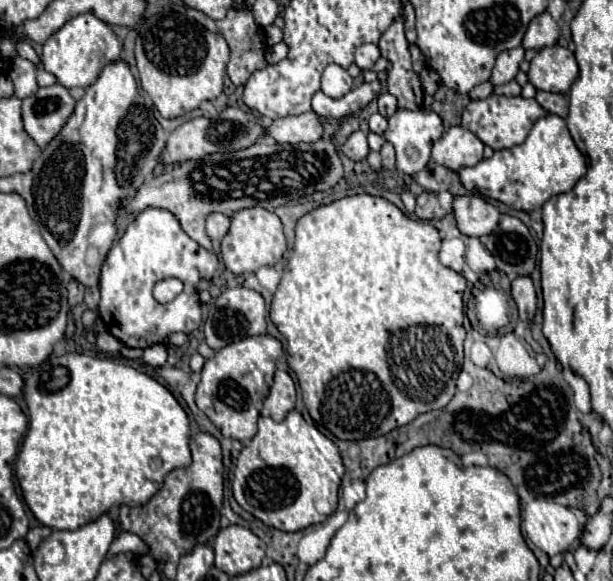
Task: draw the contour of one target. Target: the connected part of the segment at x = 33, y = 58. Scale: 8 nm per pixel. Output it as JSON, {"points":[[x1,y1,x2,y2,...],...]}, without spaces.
{"points":[[19,43,19,45,17,45,17,51,19,51,19,55,21,55,21,57,29,59,33,65,39,65,39,63,41,63,39,55,35,53,35,49,33,49,29,43]]}

